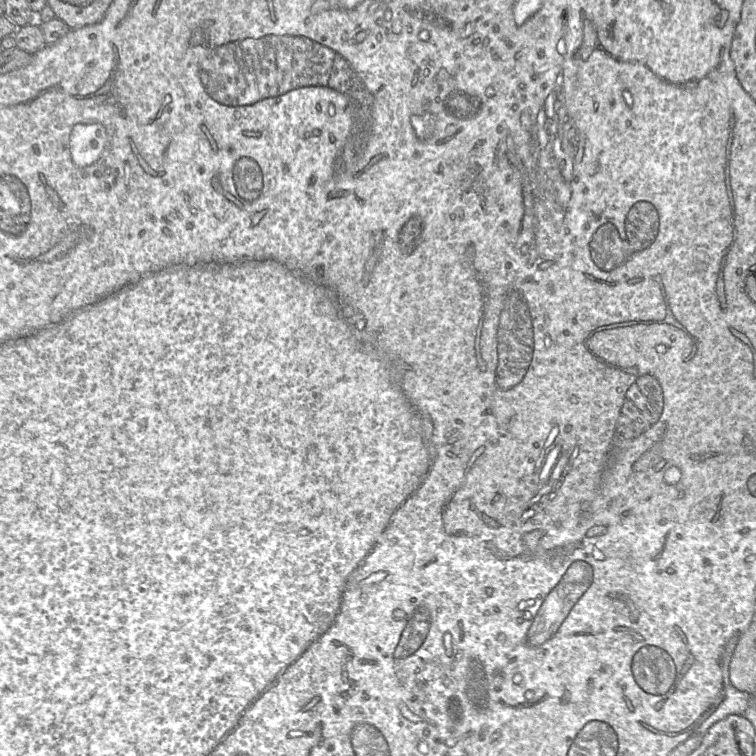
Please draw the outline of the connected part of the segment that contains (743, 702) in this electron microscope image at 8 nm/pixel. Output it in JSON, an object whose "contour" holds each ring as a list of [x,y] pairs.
{"contour":[[[732,684],[726,689],[726,695],[717,709],[697,728],[696,734],[705,735],[716,722],[729,715],[744,715],[750,705],[754,705],[753,697],[746,692],[736,689]]]}

